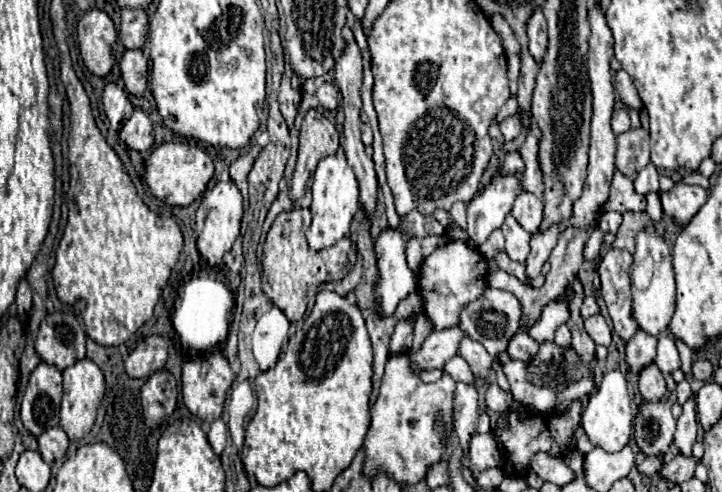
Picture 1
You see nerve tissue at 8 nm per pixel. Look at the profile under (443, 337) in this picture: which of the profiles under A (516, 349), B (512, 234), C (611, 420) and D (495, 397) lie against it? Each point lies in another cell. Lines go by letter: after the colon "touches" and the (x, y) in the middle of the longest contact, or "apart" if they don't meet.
A: apart
B: apart
C: apart
D: apart

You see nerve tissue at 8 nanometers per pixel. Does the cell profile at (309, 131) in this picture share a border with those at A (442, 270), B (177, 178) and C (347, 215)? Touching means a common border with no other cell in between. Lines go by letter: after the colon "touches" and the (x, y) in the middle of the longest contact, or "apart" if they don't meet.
A: apart
B: apart
C: touches (313, 175)

